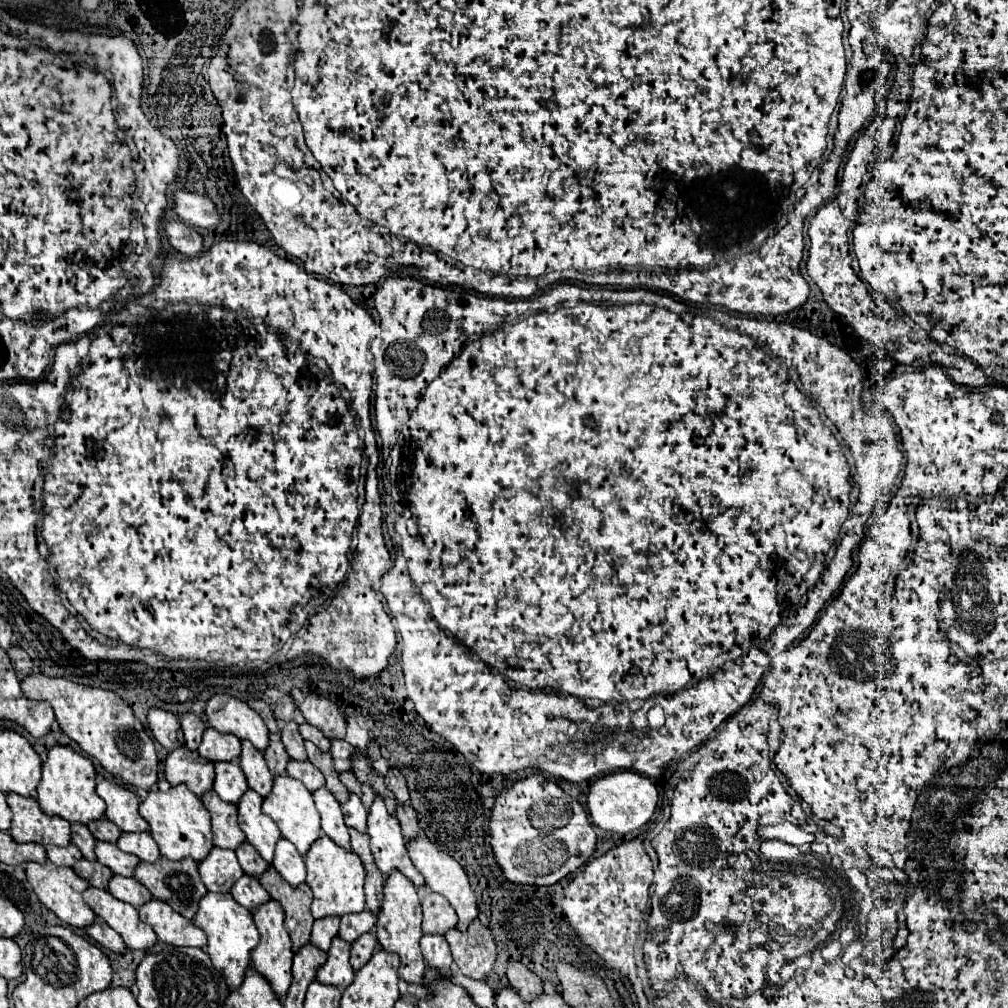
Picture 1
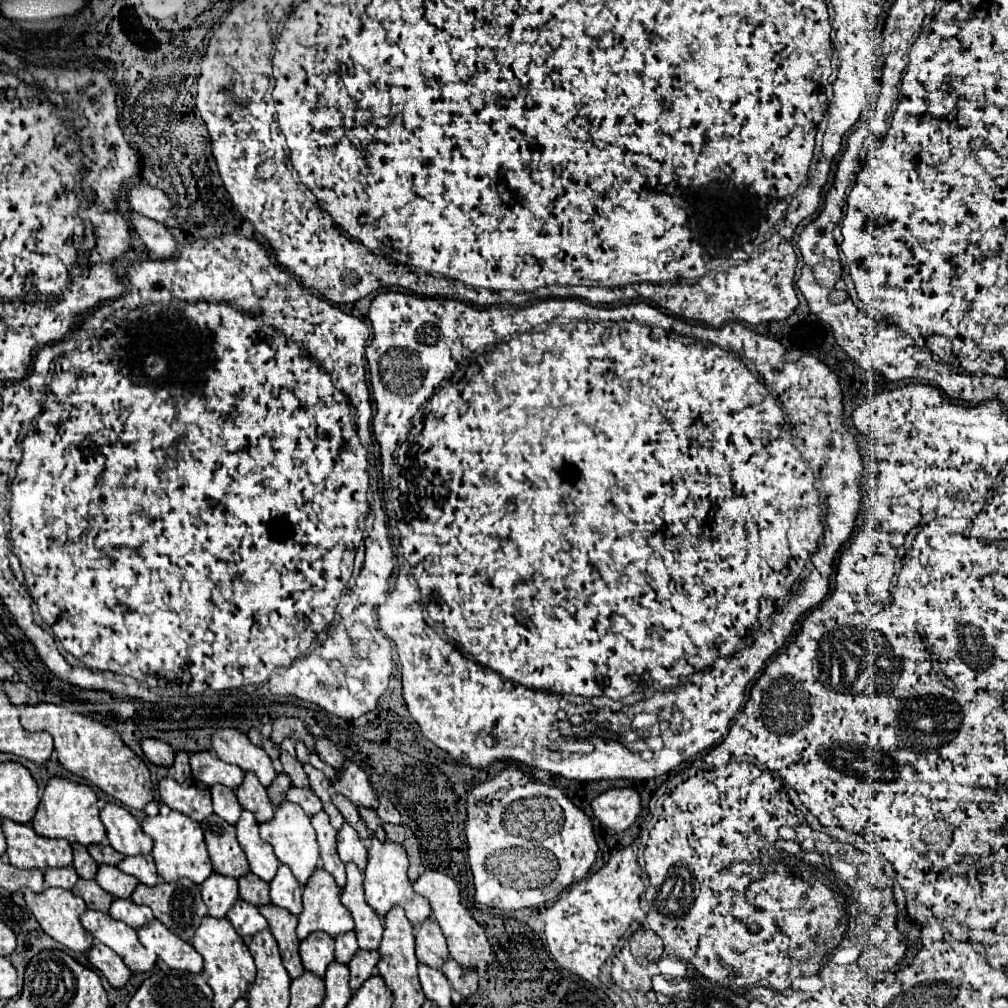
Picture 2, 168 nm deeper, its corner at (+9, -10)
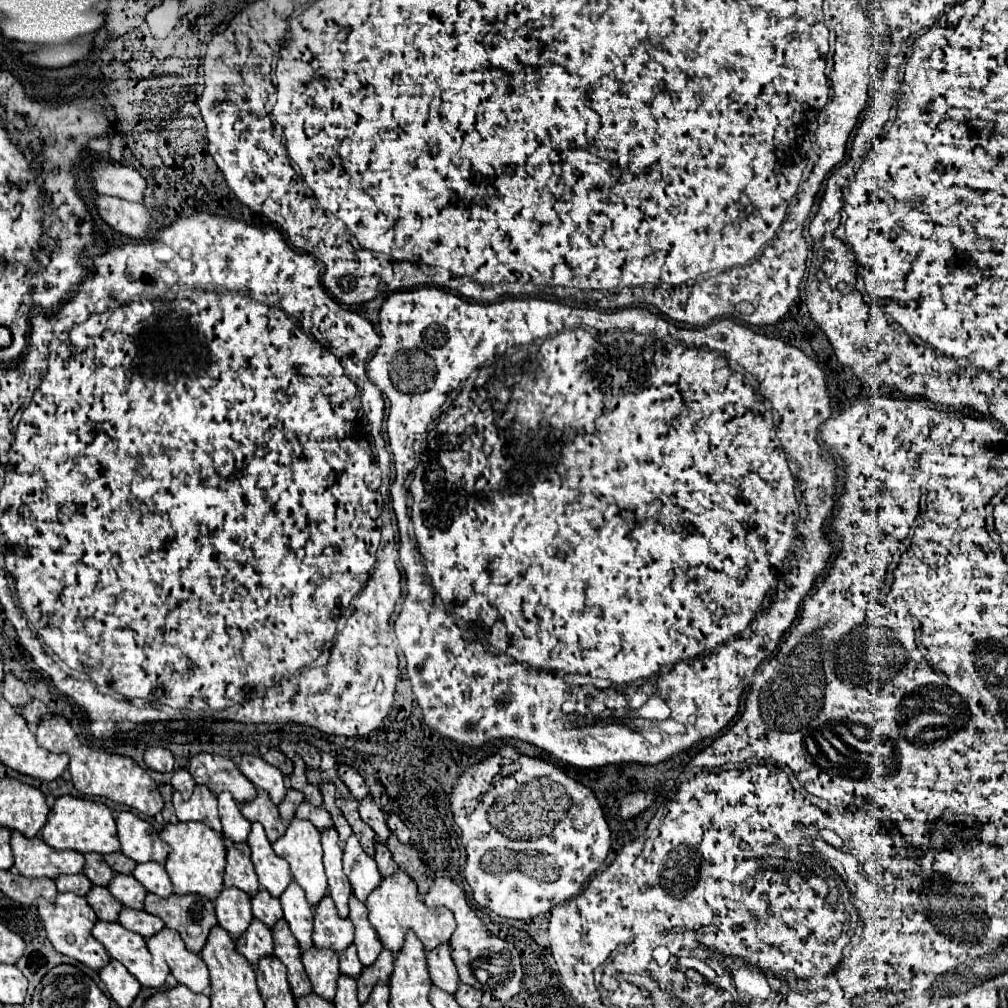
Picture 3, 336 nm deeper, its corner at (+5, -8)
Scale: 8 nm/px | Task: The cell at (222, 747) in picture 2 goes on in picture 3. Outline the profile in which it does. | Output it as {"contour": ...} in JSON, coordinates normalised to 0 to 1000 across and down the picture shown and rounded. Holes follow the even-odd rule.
{"contour":[[[239,750],[237,764],[253,778],[255,784],[265,786],[271,798],[279,798],[285,784],[281,778],[281,768],[275,766],[273,760],[265,758],[261,752],[255,750]]]}

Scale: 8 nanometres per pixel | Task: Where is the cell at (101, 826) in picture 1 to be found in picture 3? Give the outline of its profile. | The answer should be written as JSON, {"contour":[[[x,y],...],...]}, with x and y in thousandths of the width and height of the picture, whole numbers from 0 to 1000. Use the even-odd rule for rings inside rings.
{"contour":[[[114,845],[114,847],[106,847],[104,849],[104,855],[112,861],[112,865],[118,865],[118,867],[130,867],[132,861],[136,859],[134,853],[128,853],[124,847],[120,845]]]}

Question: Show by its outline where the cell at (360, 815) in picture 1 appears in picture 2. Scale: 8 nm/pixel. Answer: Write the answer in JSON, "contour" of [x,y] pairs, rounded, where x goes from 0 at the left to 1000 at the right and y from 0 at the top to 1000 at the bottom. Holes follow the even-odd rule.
{"contour":[[[340,817],[338,825],[334,825],[334,837],[336,837],[336,851],[344,855],[352,855],[356,863],[364,857],[364,843],[360,839],[360,833],[354,829],[352,821],[348,817]]]}

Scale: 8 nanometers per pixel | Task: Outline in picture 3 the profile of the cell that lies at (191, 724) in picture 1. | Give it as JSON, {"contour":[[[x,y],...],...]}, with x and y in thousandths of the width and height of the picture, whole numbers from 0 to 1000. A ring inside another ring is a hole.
{"contour":[[[180,762],[180,764],[176,764],[176,766],[172,768],[172,772],[170,772],[170,780],[172,780],[172,784],[180,786],[180,790],[184,790],[184,794],[186,794],[186,792],[191,788],[193,774],[189,772],[189,768],[188,768],[184,762]]]}

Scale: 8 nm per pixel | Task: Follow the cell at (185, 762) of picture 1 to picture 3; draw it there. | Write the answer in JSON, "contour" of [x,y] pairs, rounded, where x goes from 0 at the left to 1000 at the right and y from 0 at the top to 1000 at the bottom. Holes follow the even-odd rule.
{"contour":[[[195,780],[191,790],[188,792],[188,796],[182,796],[180,788],[174,786],[172,800],[174,800],[174,808],[180,815],[193,813],[193,815],[205,817],[213,825],[219,825],[219,815],[217,815],[217,808],[215,808],[215,790],[211,790],[207,786],[207,782]]]}

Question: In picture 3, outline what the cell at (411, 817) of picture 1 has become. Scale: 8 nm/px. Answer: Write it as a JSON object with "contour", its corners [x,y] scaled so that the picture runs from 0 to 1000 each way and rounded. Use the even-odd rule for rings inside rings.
{"contour":[[[392,829],[386,831],[384,841],[388,843],[392,857],[394,857],[406,871],[410,871],[410,875],[414,877],[416,887],[420,889],[420,887],[426,883],[428,877],[426,877],[426,869],[424,869],[424,865],[422,865],[422,861],[420,861],[420,855],[416,853],[412,841],[410,841],[410,839],[404,839],[404,837],[398,837]]]}

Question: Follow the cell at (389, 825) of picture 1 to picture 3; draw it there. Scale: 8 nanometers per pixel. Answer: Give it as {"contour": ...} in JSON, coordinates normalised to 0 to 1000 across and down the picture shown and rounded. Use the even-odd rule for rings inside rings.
{"contour":[[[394,863],[386,871],[380,871],[378,879],[368,885],[362,899],[366,903],[366,915],[374,923],[374,929],[376,929],[380,940],[384,940],[390,946],[394,946],[398,942],[398,937],[402,935],[402,927],[406,923],[410,923],[414,927],[414,931],[420,935],[422,942],[428,944],[430,940],[434,940],[438,937],[445,937],[449,921],[451,921],[449,905],[443,901],[422,899],[418,895],[418,889],[414,887],[414,879],[410,879],[410,873],[398,863]]]}

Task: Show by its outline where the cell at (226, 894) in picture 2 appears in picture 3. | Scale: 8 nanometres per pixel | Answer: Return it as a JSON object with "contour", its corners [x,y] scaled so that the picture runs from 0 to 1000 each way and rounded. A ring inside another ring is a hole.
{"contour":[[[223,881],[213,893],[213,907],[219,921],[227,925],[231,933],[235,933],[249,917],[249,891],[237,881]]]}

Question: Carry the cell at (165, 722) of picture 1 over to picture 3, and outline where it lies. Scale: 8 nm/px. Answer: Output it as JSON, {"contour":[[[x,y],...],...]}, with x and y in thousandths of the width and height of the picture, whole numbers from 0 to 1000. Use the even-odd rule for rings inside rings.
{"contour":[[[156,740],[156,742],[148,742],[144,746],[144,758],[146,758],[146,762],[156,764],[156,766],[172,766],[174,754],[168,744]]]}

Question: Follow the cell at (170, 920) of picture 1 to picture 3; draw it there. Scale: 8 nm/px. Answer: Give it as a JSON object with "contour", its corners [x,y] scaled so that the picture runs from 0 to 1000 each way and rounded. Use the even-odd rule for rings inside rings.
{"contour":[[[162,921],[158,927],[146,933],[146,942],[152,950],[168,956],[174,972],[191,984],[199,986],[207,982],[207,962],[203,954],[184,940],[180,929],[170,921]]]}

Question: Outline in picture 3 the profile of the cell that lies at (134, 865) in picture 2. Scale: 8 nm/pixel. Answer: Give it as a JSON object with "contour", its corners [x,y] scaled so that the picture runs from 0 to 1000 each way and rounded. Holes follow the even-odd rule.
{"contour":[[[156,855],[136,857],[136,861],[132,863],[132,869],[146,881],[146,885],[152,885],[160,891],[168,891],[172,887],[172,877],[162,857],[156,857]]]}

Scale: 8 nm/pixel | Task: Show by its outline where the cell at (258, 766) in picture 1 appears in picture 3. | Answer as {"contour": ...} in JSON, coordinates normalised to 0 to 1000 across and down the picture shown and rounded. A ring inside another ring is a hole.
{"contour":[[[257,786],[257,790],[251,796],[239,798],[239,808],[247,815],[259,815],[267,835],[271,835],[271,833],[275,833],[277,829],[283,827],[285,815],[279,813],[275,800],[271,800],[271,796],[267,794],[267,790],[263,786]]]}

